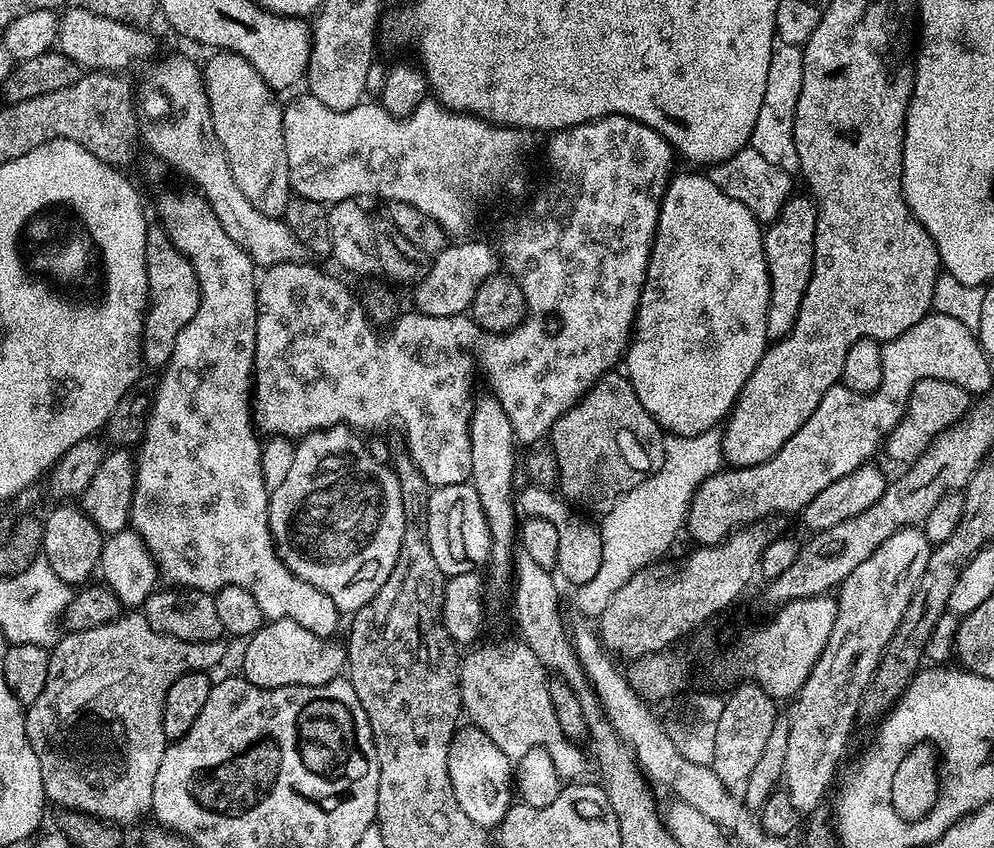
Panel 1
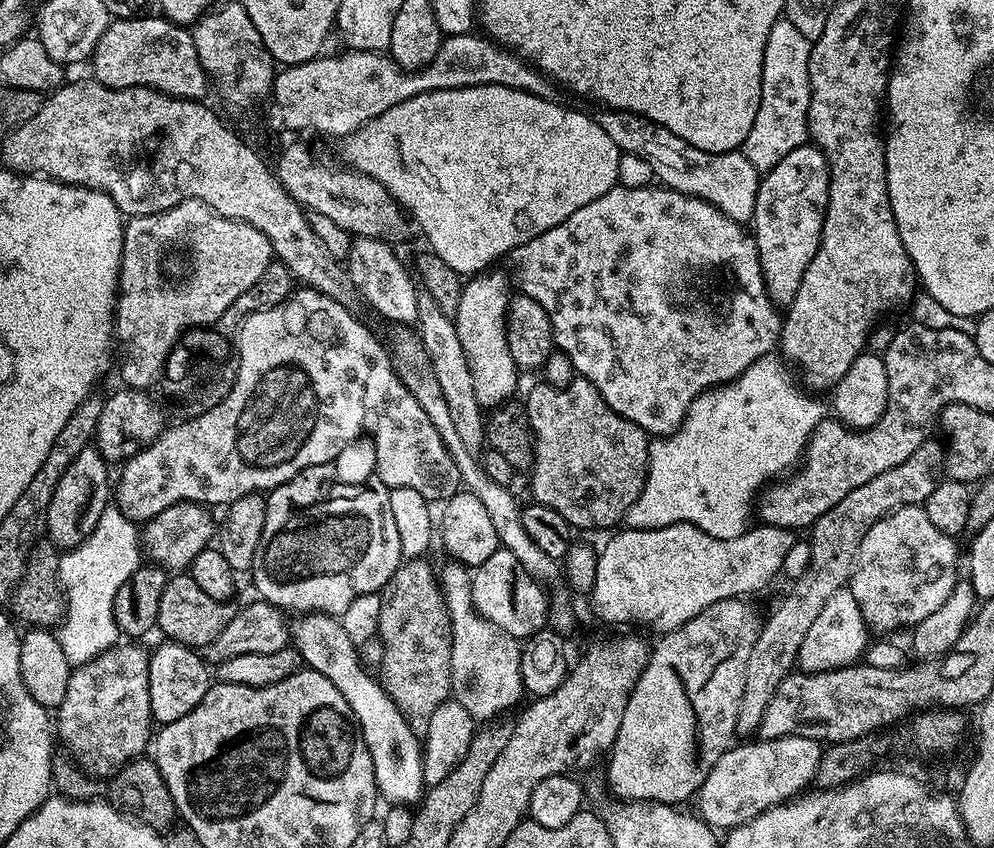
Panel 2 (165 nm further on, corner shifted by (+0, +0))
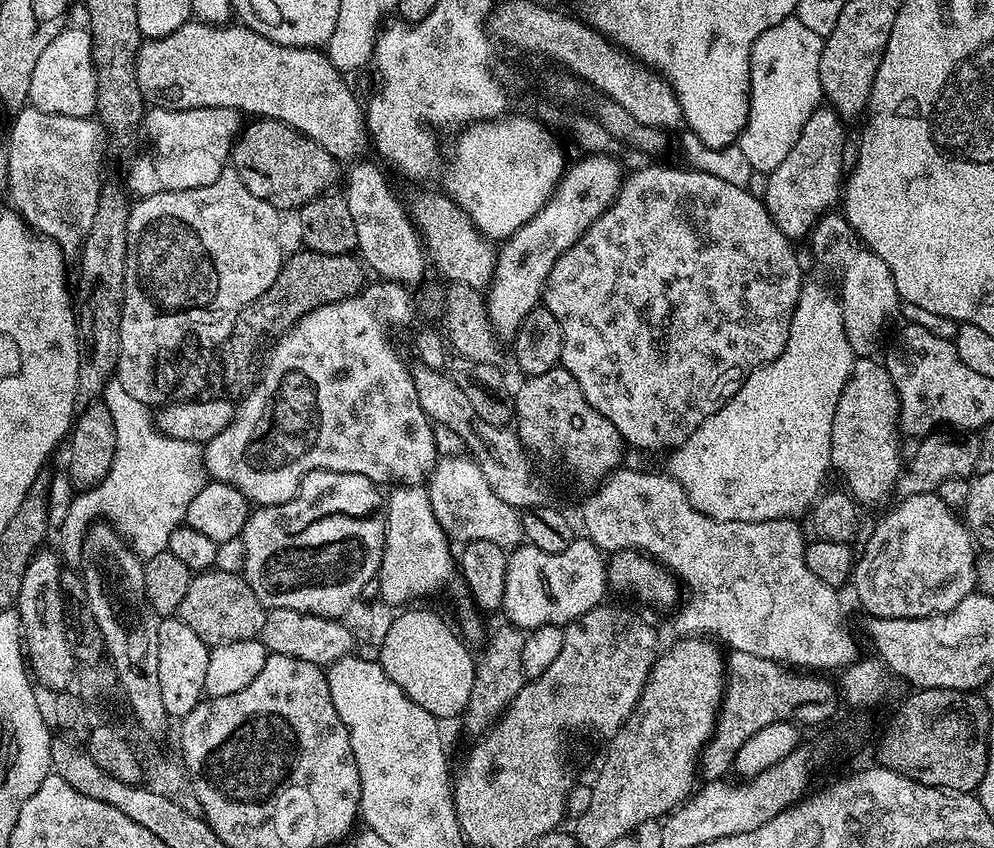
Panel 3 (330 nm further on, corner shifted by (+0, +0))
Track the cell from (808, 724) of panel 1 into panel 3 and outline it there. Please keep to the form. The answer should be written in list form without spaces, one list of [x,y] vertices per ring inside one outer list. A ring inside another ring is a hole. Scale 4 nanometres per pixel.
[[[936,492],[903,497],[893,512],[880,520],[872,532],[864,553],[854,564],[851,583],[856,584],[856,596],[864,604],[872,604],[872,616],[886,618],[922,618],[952,612],[962,598],[977,587],[978,553],[972,545],[973,533],[967,523]]]

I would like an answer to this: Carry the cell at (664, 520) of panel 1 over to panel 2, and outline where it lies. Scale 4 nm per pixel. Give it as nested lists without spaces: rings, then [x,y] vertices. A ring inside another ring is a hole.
[[[769,354],[758,358],[737,380],[731,380],[729,384],[721,384],[719,388],[711,388],[710,391],[704,392],[698,397],[690,406],[677,432],[672,433],[670,436],[653,439],[648,445],[648,476],[644,479],[642,494],[638,494],[638,498],[630,506],[628,513],[624,515],[623,523],[627,525],[629,529],[662,528],[676,523],[688,523],[701,528],[706,534],[713,535],[714,538],[720,539],[738,538],[739,535],[747,531],[750,528],[748,519],[754,516],[754,501],[757,499],[758,493],[769,482],[783,477],[789,470],[797,467],[798,461],[805,455],[805,448],[808,444],[808,440],[812,436],[812,432],[815,431],[816,427],[826,418],[825,401],[823,404],[822,401],[815,400],[814,397],[807,396],[806,393],[800,392],[799,386],[787,376],[787,367],[789,368],[789,365],[776,354]]]

